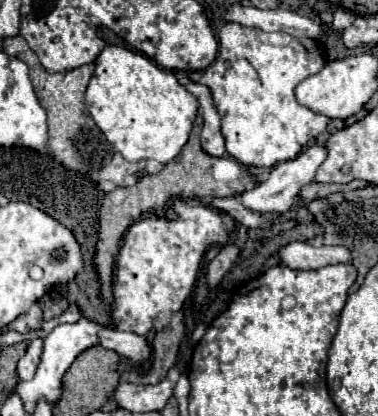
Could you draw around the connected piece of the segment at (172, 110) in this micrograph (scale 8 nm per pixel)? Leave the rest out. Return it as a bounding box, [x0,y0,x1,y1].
[86,46,198,164]

